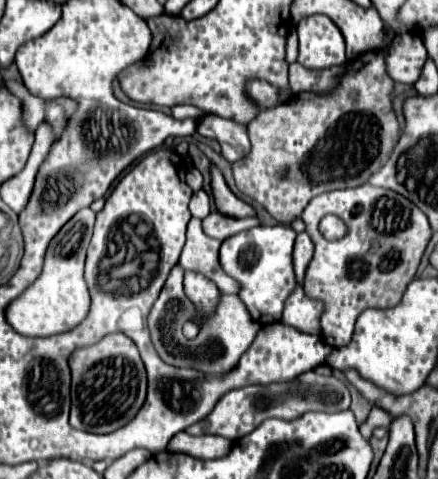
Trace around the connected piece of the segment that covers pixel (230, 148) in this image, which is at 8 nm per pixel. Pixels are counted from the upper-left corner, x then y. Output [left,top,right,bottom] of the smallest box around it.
[171,105,249,163]

